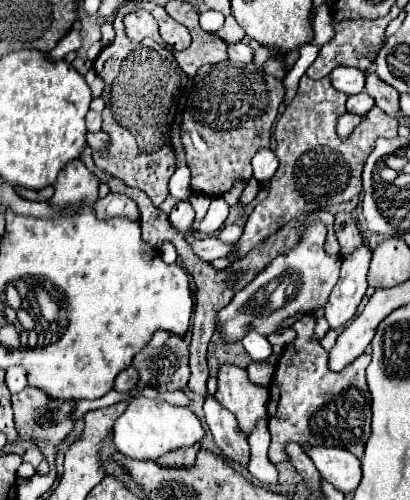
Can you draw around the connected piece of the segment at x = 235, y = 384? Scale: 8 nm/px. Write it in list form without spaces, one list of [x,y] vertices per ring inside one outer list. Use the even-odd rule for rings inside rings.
[[[223,364],[219,368],[219,386],[215,398],[235,414],[239,422],[239,430],[249,436],[259,420],[267,418],[267,402],[269,402],[269,388],[257,386],[249,382],[247,370]]]

